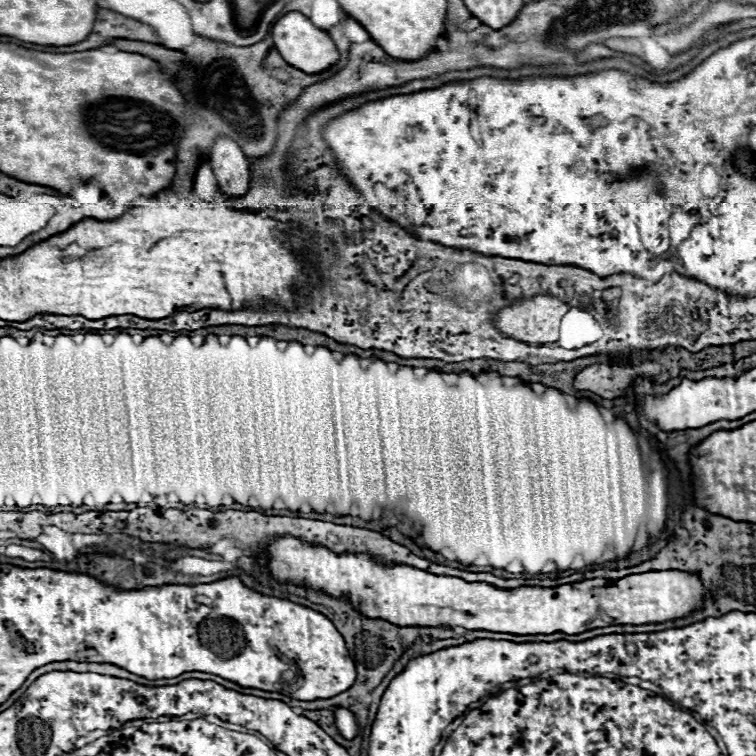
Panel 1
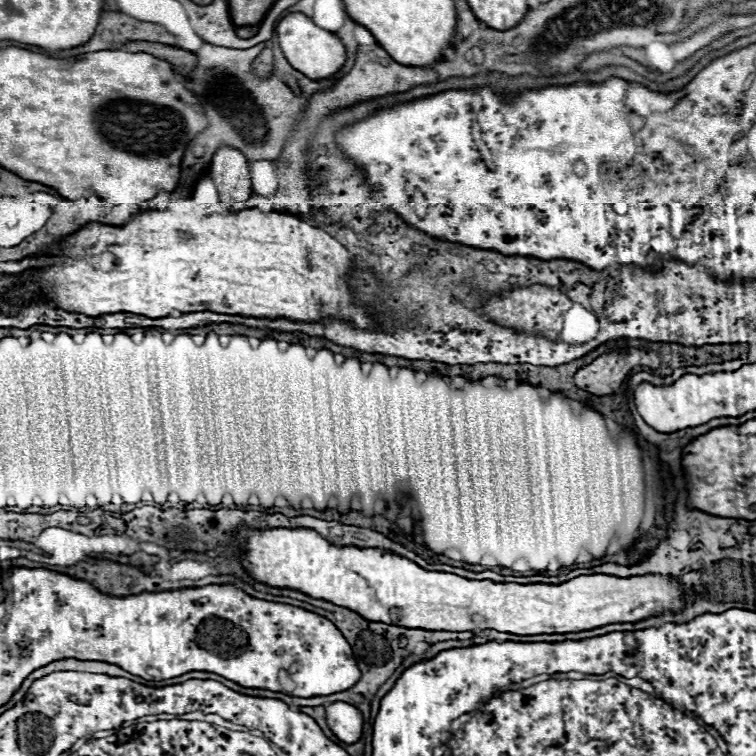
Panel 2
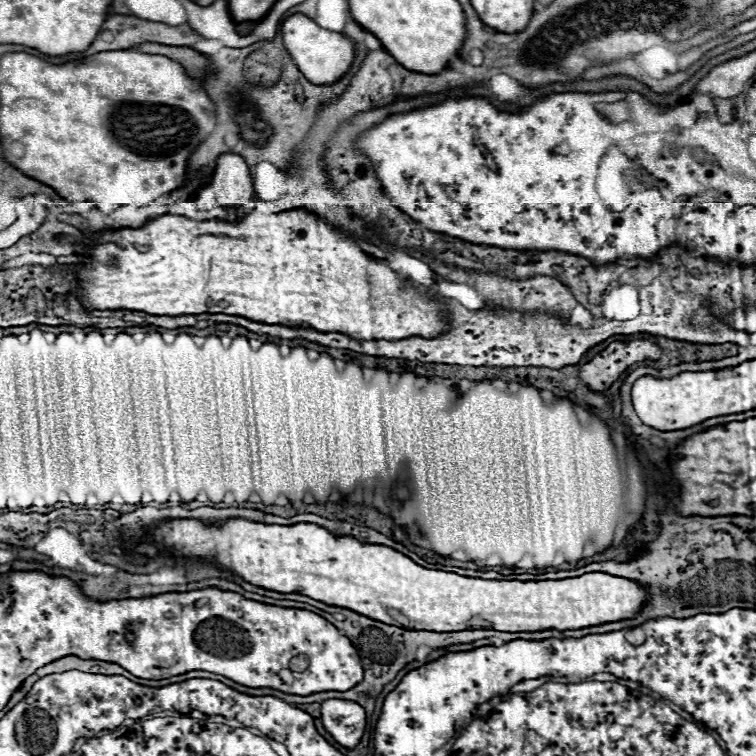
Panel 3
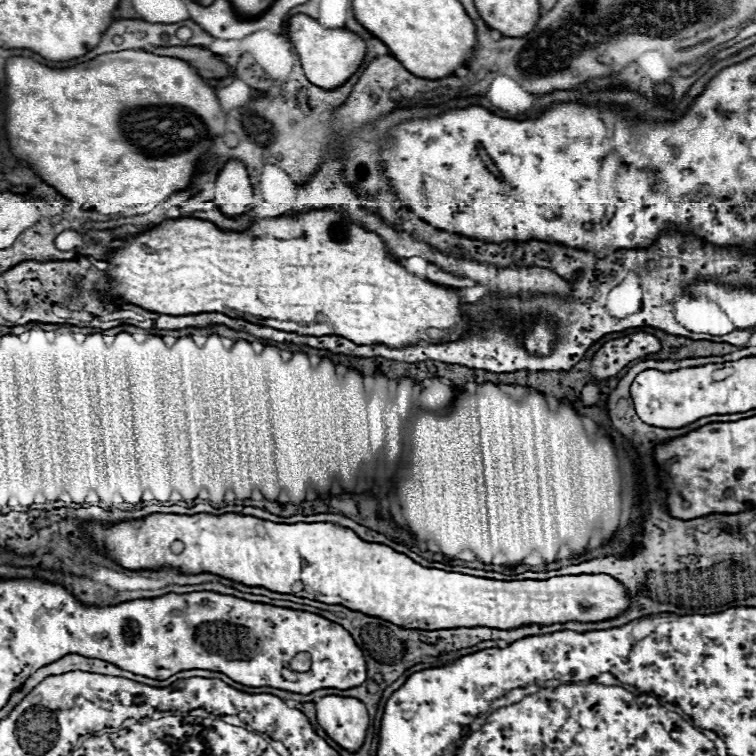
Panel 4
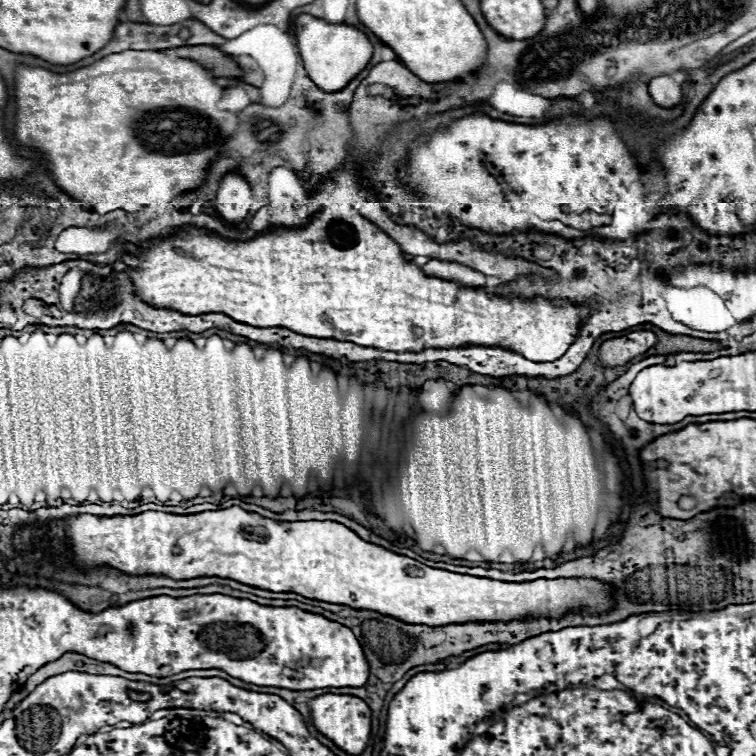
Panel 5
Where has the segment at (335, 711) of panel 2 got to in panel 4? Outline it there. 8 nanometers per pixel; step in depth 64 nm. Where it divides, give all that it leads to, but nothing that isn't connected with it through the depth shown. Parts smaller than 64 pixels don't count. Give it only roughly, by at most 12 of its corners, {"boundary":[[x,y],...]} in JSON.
{"boundary":[[316,700],[320,728],[348,752],[364,744],[360,700]]}

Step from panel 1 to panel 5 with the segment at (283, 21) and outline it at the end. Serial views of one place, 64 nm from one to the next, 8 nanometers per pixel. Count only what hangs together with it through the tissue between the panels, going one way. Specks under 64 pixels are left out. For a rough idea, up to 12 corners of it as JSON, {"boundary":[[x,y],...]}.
{"boundary":[[310,14],[294,20],[308,76],[336,92],[366,68],[358,28]]}

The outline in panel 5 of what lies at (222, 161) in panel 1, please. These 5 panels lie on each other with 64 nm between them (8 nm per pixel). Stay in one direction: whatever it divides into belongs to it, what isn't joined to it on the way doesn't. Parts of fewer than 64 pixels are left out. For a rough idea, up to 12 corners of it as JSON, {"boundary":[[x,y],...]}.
{"boundary":[[226,174],[214,206],[226,222],[242,222],[252,210],[244,176]]}

